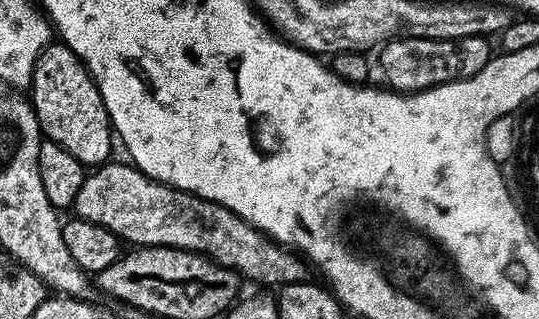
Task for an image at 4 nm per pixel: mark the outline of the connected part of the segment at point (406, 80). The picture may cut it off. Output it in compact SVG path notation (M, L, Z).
M468 37L462 41L432 41L431 39L403 39L402 41L386 41L380 46L381 73L385 76L384 84L390 90L398 93L418 93L424 89L430 89L436 85L442 85L448 81L458 81L464 77L473 77L475 71L479 71L491 56L490 42L484 37Z

